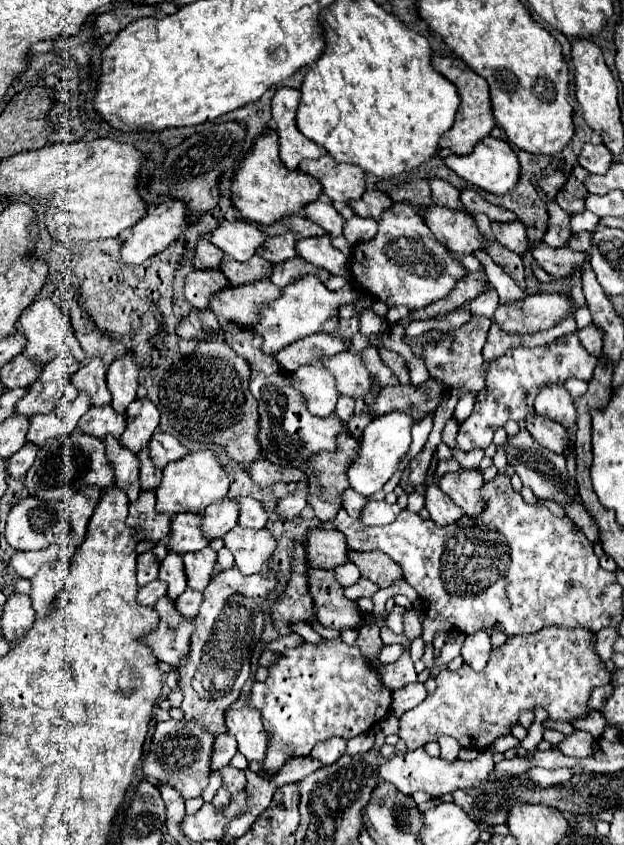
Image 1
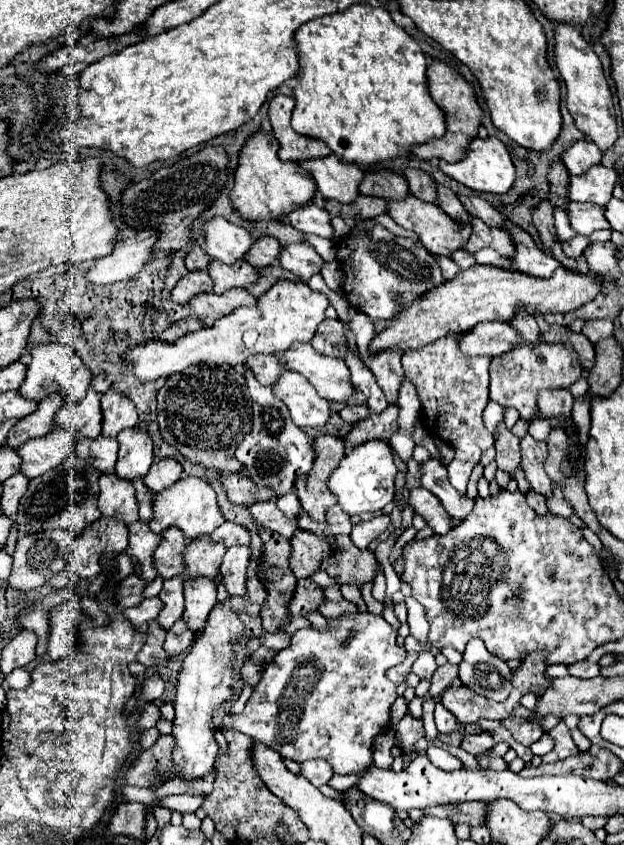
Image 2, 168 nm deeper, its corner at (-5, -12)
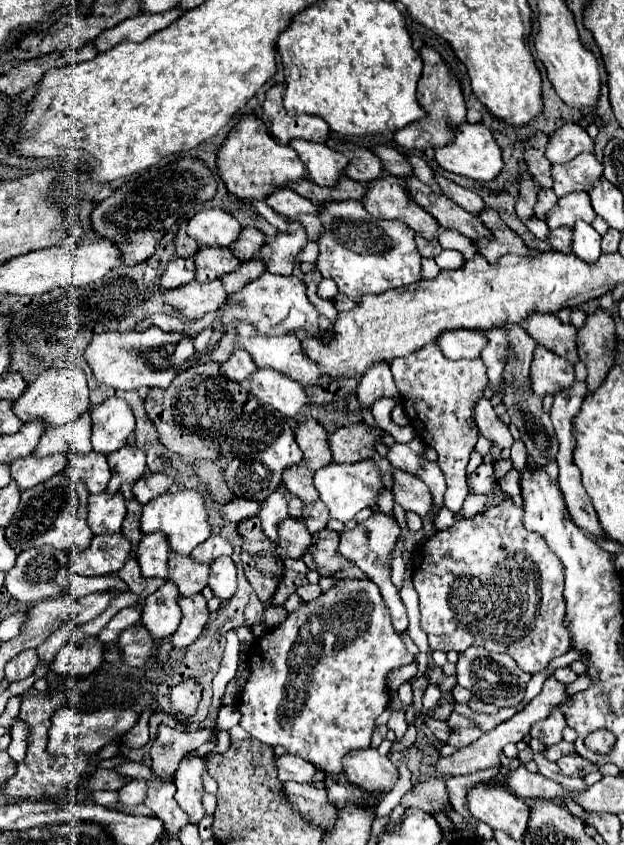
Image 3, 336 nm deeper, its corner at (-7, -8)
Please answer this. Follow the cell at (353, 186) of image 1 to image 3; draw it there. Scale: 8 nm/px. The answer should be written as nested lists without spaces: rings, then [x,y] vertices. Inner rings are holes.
[[[292,140],[290,146],[298,152],[300,160],[308,168],[308,178],[318,186],[336,186],[344,176],[348,166],[348,158],[326,144],[308,142],[308,140]]]

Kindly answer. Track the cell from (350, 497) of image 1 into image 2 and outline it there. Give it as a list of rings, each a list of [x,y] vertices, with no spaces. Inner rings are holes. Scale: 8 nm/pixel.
[[[332,506],[326,510],[326,538],[330,536],[338,536],[338,534],[350,534],[352,524],[350,524],[350,516],[344,514],[340,510],[340,506]]]

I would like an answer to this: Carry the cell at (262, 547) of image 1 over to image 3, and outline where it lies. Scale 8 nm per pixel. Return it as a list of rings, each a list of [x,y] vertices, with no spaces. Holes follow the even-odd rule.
[[[220,556],[212,564],[212,572],[208,578],[208,586],[214,590],[214,596],[220,600],[228,600],[236,594],[236,566],[230,556]]]

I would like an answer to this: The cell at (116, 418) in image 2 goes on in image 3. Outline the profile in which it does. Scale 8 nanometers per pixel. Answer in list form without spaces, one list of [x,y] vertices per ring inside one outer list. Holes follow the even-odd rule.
[[[110,396],[92,408],[92,446],[94,452],[110,454],[120,450],[134,432],[134,412],[124,398]]]

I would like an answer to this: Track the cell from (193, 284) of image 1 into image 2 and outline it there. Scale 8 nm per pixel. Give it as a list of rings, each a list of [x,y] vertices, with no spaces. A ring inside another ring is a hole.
[[[192,270],[178,280],[178,284],[170,292],[170,298],[176,304],[186,306],[186,302],[190,302],[190,298],[194,294],[206,292],[206,290],[212,290],[212,282],[210,282],[210,276],[206,274],[206,270]]]

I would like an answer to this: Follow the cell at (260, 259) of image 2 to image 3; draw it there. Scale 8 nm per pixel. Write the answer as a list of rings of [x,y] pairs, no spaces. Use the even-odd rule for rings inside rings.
[[[244,228],[238,242],[232,244],[232,252],[238,260],[246,262],[252,260],[256,256],[256,250],[260,250],[260,246],[266,242],[266,236],[262,230],[258,228]]]

